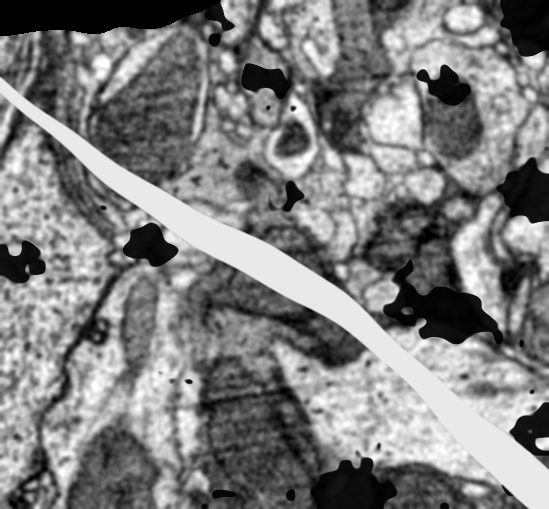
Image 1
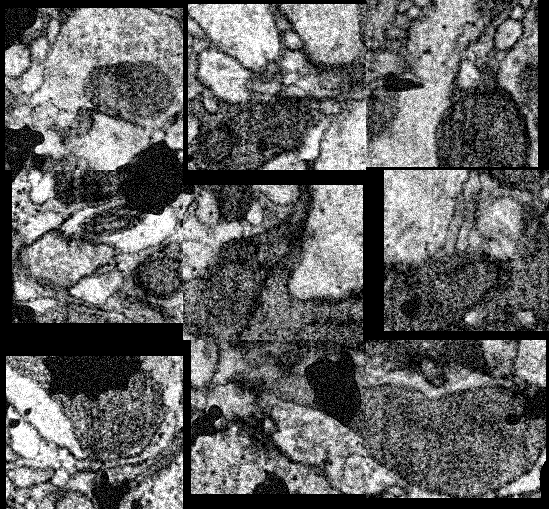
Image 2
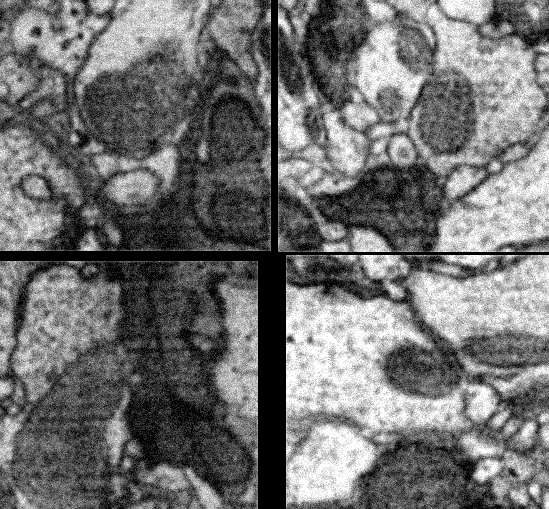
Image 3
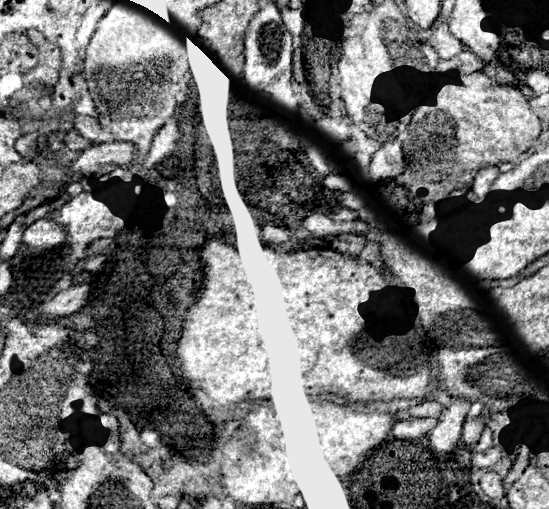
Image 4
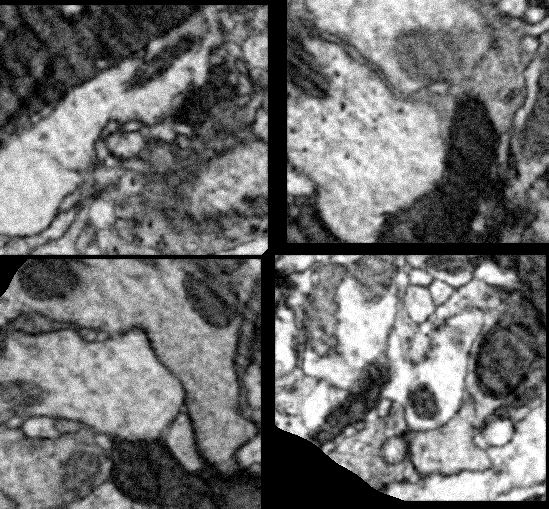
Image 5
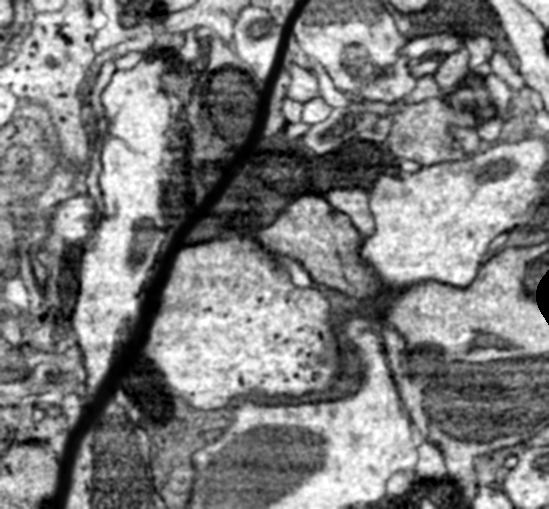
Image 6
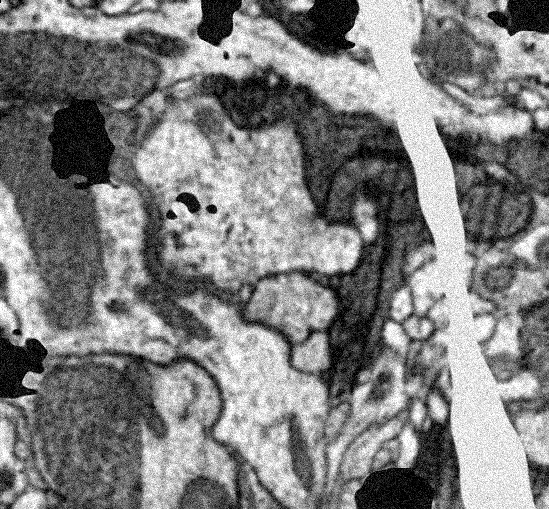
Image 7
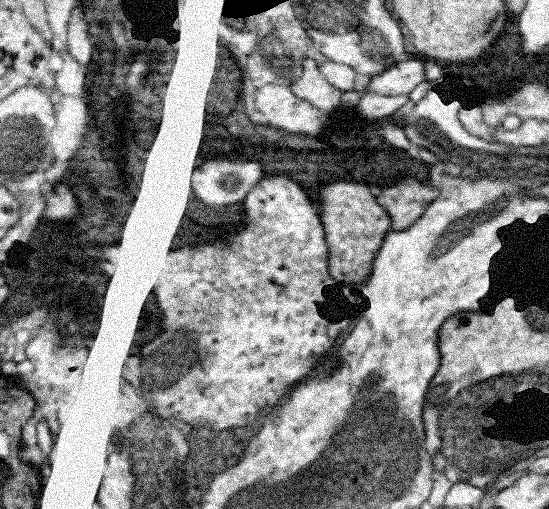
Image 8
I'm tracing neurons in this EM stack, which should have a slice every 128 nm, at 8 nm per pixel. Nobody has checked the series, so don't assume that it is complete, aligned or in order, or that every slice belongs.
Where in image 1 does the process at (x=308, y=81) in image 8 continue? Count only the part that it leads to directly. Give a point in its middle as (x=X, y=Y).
(x=392, y=160)

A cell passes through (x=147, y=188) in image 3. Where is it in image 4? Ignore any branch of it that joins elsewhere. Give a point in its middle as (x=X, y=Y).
(x=100, y=159)

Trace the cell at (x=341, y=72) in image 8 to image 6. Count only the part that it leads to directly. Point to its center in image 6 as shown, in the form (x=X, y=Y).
(x=334, y=99)

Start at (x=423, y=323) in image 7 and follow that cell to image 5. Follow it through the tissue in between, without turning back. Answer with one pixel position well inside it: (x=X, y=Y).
(x=419, y=276)

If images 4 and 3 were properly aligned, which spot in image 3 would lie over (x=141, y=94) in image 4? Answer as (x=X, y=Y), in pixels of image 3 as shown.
(x=137, y=124)

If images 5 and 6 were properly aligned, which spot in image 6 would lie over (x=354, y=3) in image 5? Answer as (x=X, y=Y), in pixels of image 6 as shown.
(x=363, y=446)

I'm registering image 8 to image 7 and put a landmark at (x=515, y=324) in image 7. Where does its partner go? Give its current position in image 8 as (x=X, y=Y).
(x=333, y=43)

